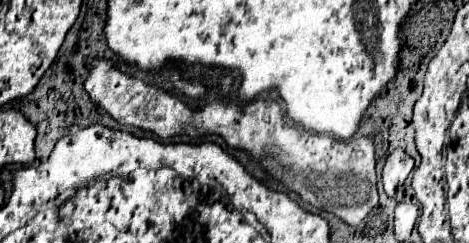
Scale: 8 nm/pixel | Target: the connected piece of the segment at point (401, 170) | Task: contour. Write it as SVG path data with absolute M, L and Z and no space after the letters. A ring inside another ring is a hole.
M397 148L387 156L387 162L383 168L383 186L387 196L395 196L397 188L403 186L411 170L413 170L413 158L403 148Z

